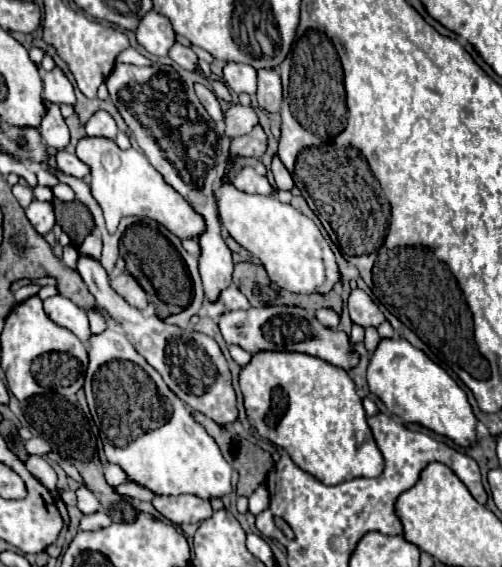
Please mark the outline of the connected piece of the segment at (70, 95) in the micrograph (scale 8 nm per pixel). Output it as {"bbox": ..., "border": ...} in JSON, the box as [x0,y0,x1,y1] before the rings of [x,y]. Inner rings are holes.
{"bbox":[41,68,75,106],"border":[[[55,68],[51,72],[41,70],[41,78],[43,78],[43,96],[45,96],[45,100],[55,102],[55,104],[67,104],[67,106],[75,104],[73,86],[63,76],[63,72],[59,68]]]}

